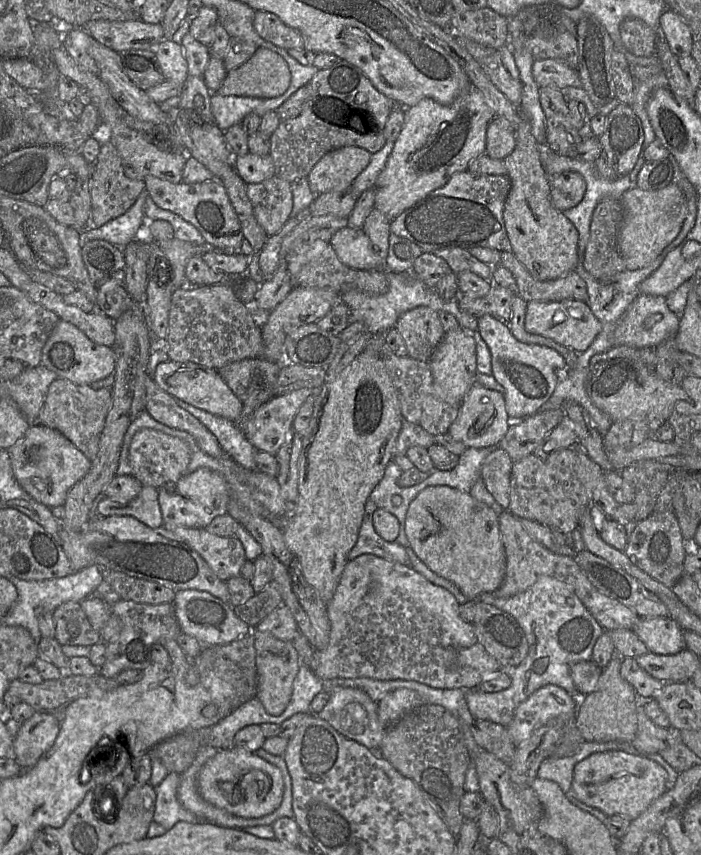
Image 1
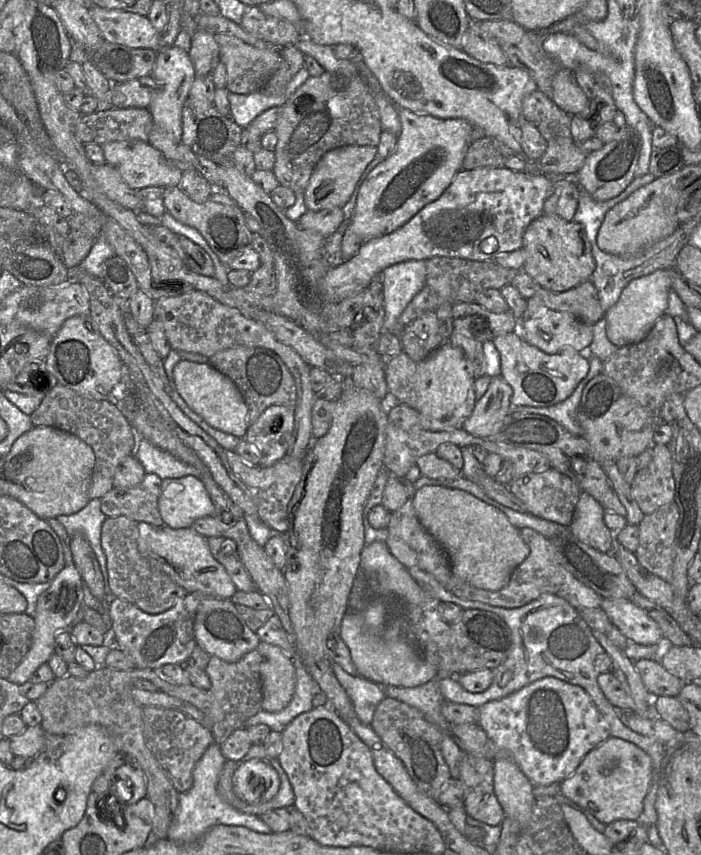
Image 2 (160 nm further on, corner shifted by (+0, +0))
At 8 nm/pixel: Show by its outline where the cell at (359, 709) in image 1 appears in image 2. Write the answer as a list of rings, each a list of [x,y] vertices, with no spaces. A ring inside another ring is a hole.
[[[332,663],[332,670],[351,699],[359,720],[371,725],[376,707],[386,698],[383,688],[360,676],[350,675],[337,663]]]

